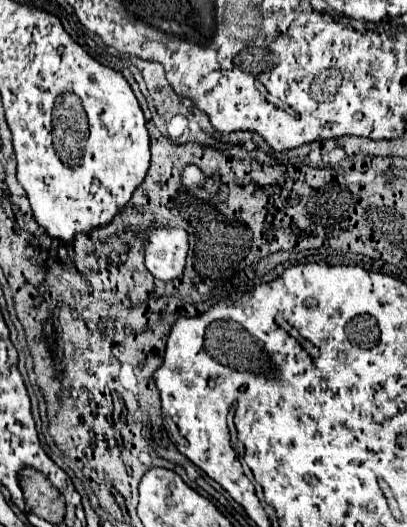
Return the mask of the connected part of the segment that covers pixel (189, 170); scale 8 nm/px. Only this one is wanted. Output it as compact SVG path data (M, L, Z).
M188 165L184 171L182 171L182 183L186 185L186 187L190 187L190 185L202 185L204 183L204 173L196 167L196 165Z

